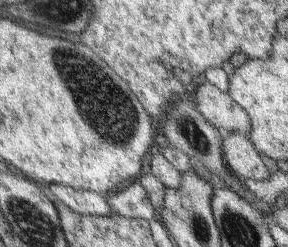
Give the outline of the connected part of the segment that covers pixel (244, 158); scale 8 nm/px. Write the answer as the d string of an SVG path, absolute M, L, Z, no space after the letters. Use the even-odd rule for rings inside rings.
M233 132L223 140L224 160L239 184L245 180L266 181L271 172L249 136Z

